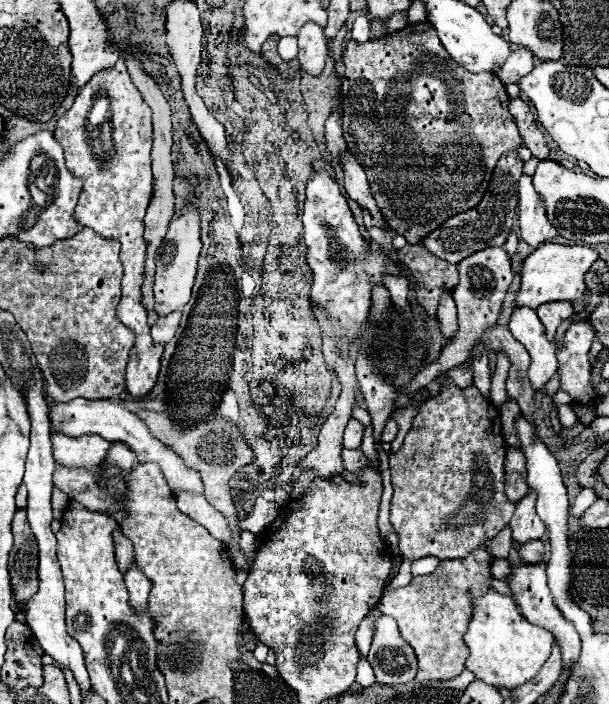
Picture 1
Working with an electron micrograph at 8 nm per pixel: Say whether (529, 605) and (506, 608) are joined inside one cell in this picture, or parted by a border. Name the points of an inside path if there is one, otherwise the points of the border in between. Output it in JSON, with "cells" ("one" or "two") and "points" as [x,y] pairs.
{"cells":"two","points":[[513,597],[524,619],[550,631],[554,636],[553,642]]}

